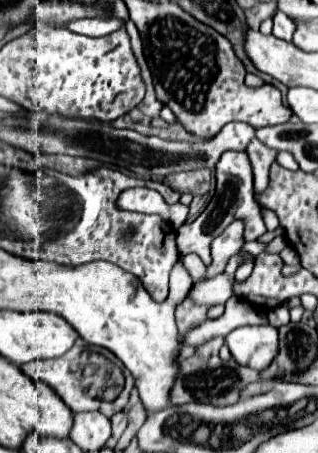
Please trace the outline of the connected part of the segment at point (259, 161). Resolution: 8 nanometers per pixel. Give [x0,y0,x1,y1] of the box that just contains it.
[245,138,277,194]

